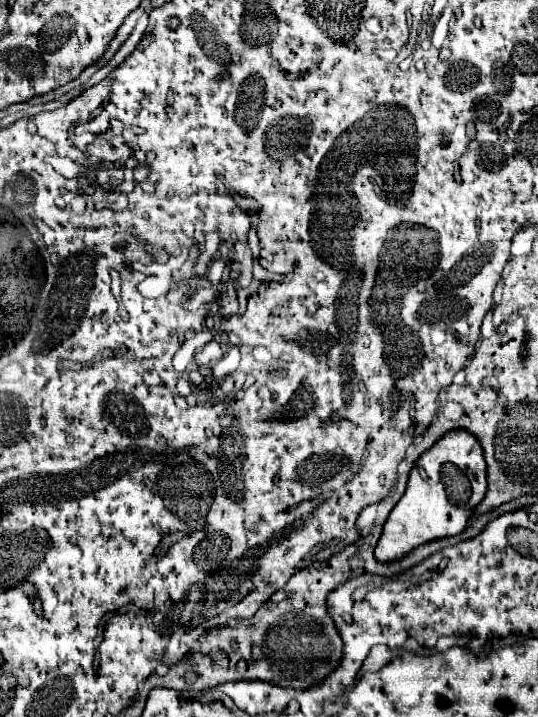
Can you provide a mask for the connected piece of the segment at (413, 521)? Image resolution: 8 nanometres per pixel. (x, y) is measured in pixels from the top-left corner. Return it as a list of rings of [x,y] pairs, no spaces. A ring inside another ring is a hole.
[[[452,431],[444,435],[442,439],[438,439],[438,443],[434,443],[432,449],[428,449],[428,453],[424,453],[416,461],[414,469],[410,471],[406,493],[396,503],[384,525],[380,543],[376,547],[376,559],[380,559],[380,563],[400,561],[410,551],[414,551],[424,543],[460,535],[468,527],[474,507],[484,499],[484,495],[486,495],[486,463],[480,443],[466,431]],[[446,463],[456,465],[468,479],[470,487],[464,491],[464,495],[450,497],[446,485],[442,483],[442,467]]]

